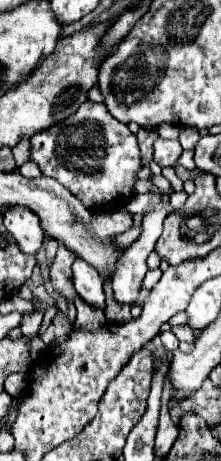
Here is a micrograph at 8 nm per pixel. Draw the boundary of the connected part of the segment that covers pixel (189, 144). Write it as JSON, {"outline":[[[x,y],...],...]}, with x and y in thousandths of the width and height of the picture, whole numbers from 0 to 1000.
{"outline":[[[819,275],[819,289],[810,289],[810,310],[828,323],[882,323],[900,306],[900,284],[873,280],[873,275]]]}

